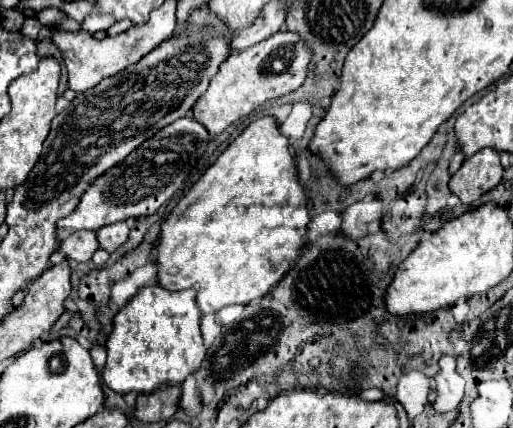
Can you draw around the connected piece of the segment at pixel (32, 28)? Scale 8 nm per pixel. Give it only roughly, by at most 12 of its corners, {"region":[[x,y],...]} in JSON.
{"region":[[25,18],[21,34],[37,38],[41,24],[35,18]]}

